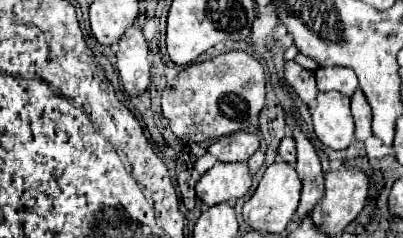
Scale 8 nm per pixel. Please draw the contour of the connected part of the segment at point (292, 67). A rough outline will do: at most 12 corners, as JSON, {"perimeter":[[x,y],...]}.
{"perimeter":[[296,61],[284,77],[302,101],[314,105],[318,95],[314,71]]}

